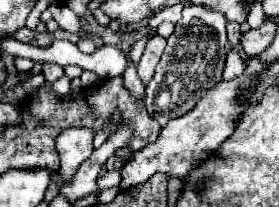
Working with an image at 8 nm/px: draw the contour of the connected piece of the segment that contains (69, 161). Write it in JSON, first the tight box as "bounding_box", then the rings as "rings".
{"bounding_box":[55,128,93,186],"rings":[[[89,128],[63,130],[63,134],[59,134],[59,138],[55,140],[55,148],[61,158],[59,174],[61,174],[63,186],[67,186],[67,182],[71,182],[81,162],[87,160],[93,152],[93,132]]]}

